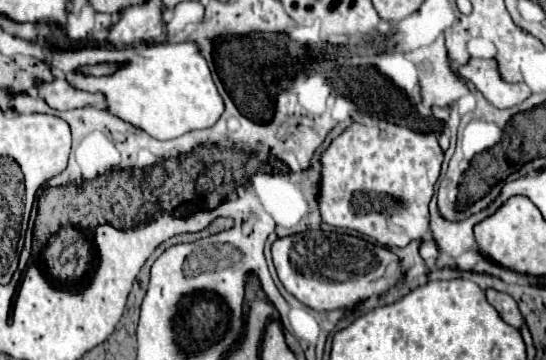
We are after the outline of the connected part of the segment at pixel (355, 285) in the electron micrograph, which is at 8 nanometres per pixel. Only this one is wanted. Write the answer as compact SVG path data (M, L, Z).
M317 229L281 237L271 245L271 255L283 287L315 311L335 311L351 307L371 295L381 297L405 279L397 255L389 247L373 245L349 233Z

